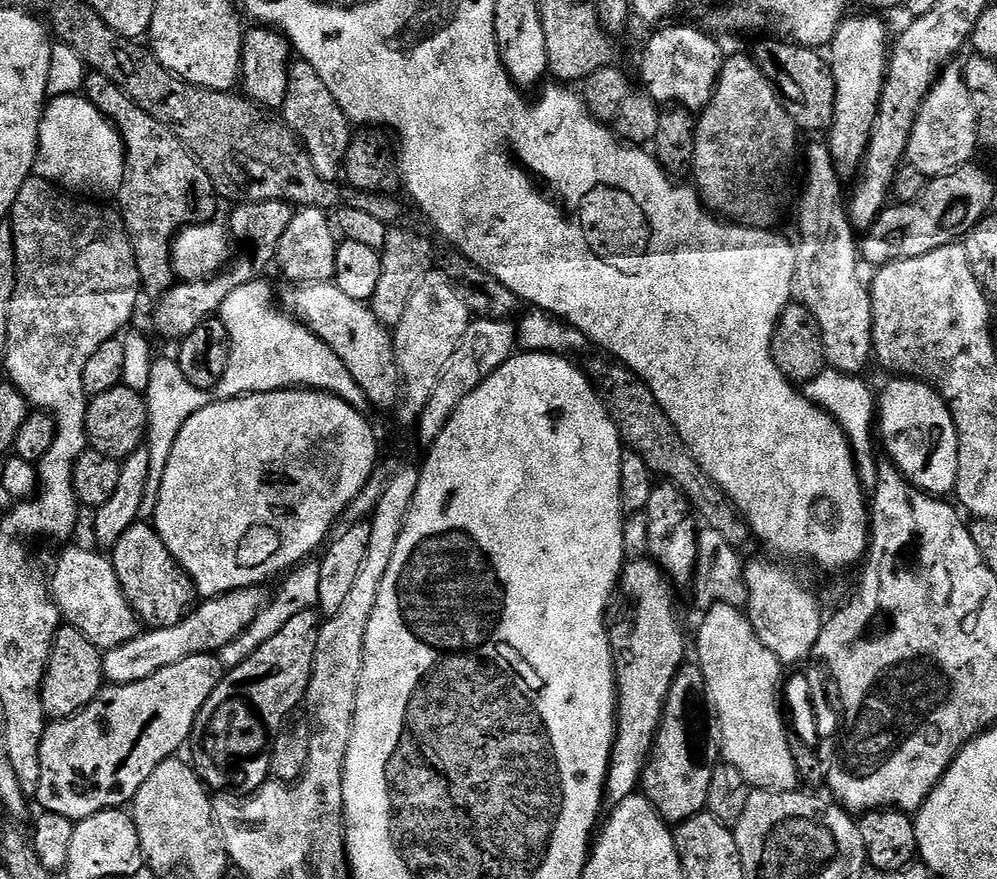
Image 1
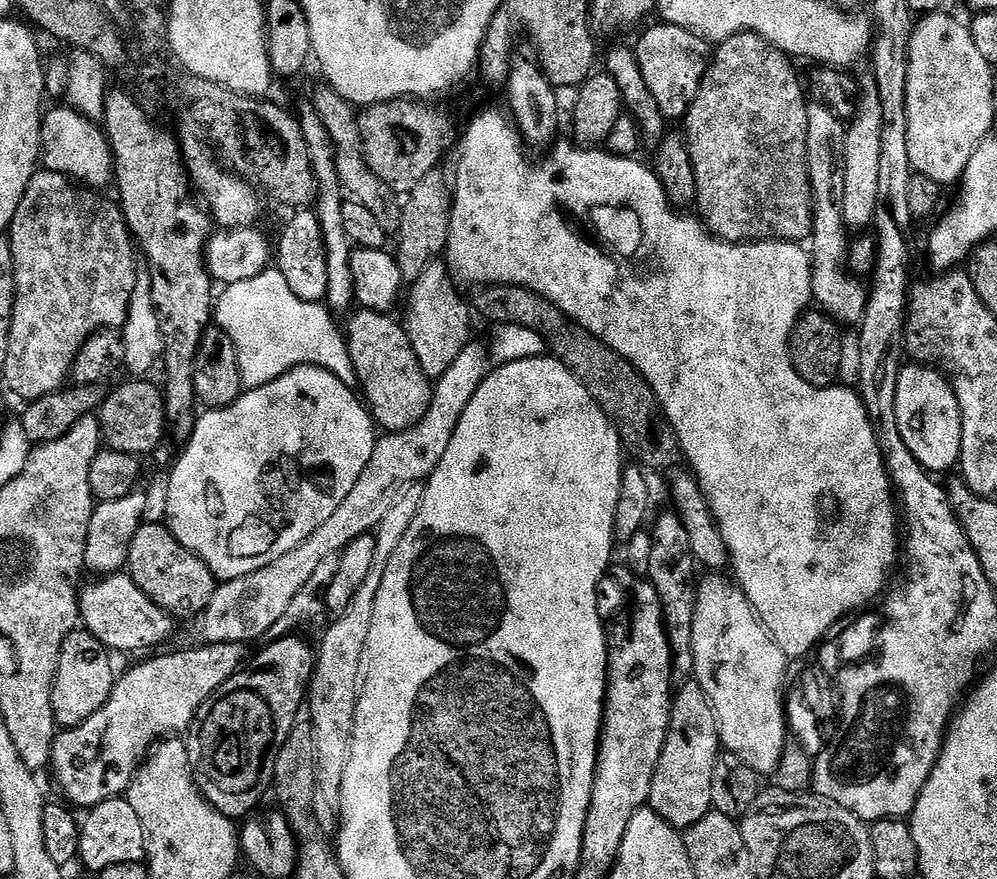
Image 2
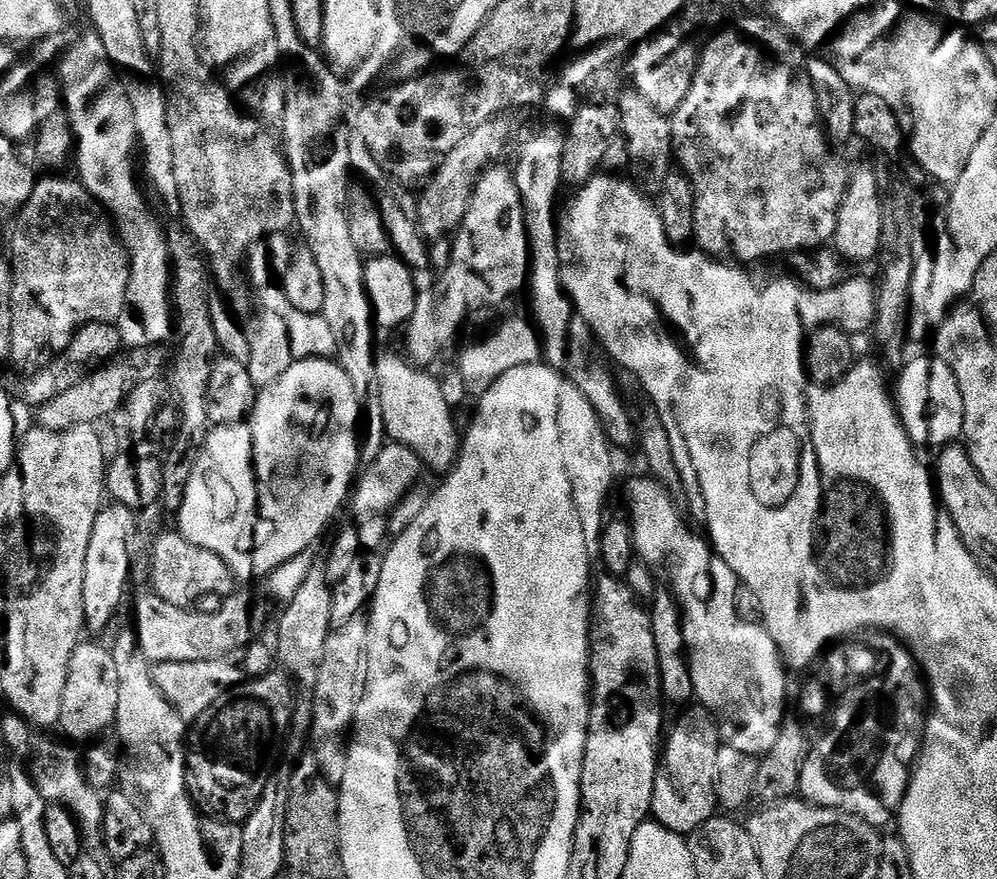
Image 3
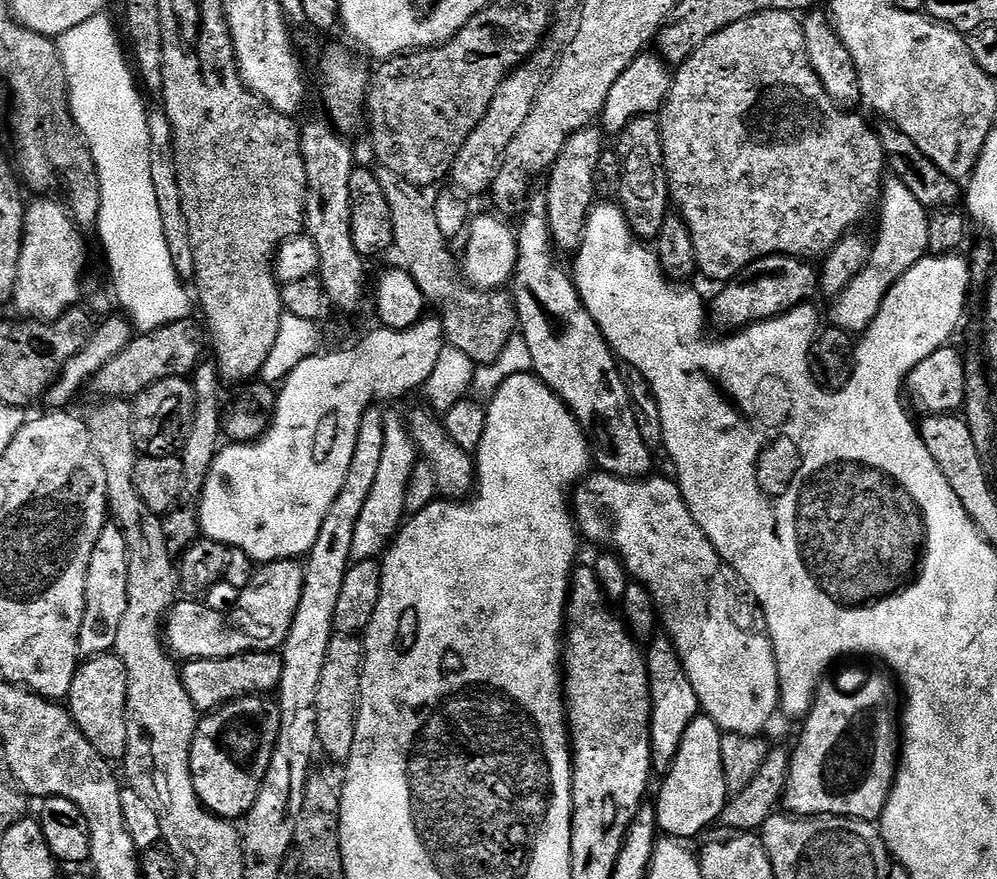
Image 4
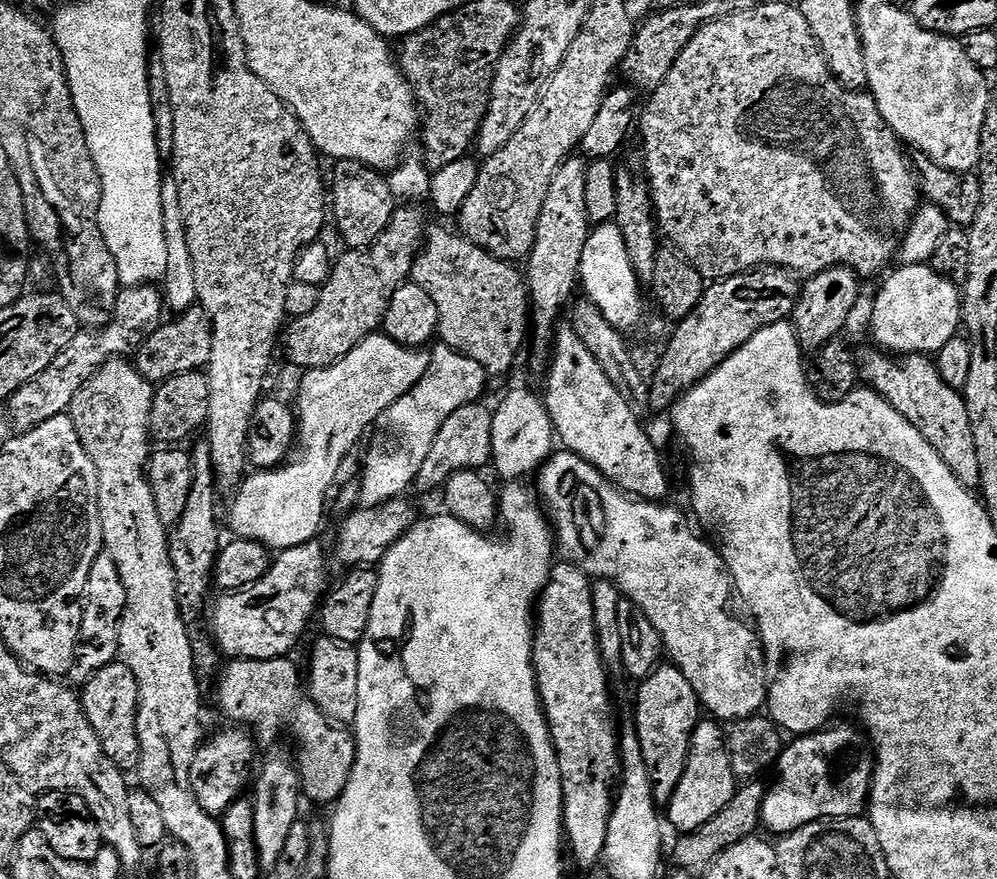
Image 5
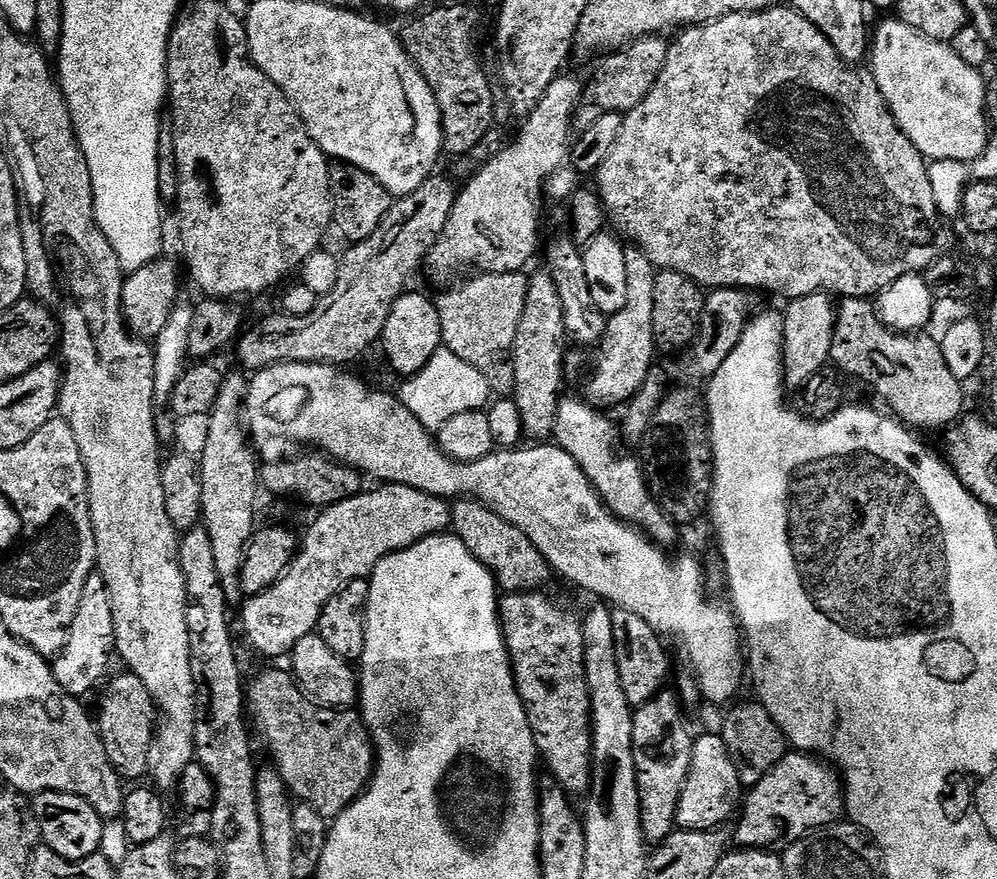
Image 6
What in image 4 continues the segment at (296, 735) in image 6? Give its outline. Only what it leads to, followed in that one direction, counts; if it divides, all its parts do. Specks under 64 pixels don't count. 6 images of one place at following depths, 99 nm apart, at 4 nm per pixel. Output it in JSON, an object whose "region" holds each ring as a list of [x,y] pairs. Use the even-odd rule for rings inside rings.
{"region":[[[279,651],[244,652],[241,656],[214,658],[213,660],[189,660],[183,665],[182,675],[186,694],[190,694],[197,713],[207,714],[224,707],[240,696],[272,694],[280,687],[282,658]]]}

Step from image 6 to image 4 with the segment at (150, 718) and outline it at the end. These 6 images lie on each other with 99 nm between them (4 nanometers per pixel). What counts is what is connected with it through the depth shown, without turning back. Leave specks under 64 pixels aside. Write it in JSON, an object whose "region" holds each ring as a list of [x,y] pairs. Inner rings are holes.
{"region":[[[114,654],[85,659],[76,669],[76,677],[66,697],[66,707],[72,713],[72,721],[82,730],[86,742],[98,750],[102,759],[109,762],[123,761],[126,754],[126,702],[128,701],[128,675],[126,666]]]}

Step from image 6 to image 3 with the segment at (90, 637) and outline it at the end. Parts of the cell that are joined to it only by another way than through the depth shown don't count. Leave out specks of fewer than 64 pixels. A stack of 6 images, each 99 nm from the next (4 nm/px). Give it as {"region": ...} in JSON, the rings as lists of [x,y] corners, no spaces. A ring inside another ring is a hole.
{"region":[[[112,502],[101,508],[94,522],[94,534],[90,534],[90,547],[86,550],[86,574],[82,578],[84,622],[89,633],[106,631],[124,604],[128,579],[132,576],[132,543],[136,540],[136,516],[137,513],[133,509]]]}

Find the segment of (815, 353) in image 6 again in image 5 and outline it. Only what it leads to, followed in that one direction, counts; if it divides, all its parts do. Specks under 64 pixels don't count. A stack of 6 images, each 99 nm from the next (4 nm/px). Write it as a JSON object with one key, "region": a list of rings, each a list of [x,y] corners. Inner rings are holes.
{"region":[[[843,266],[822,270],[822,274],[814,274],[803,281],[796,309],[791,314],[790,323],[796,329],[796,337],[805,353],[816,352],[826,342],[837,339],[840,332],[848,324],[856,303],[860,300],[861,277],[852,268]]]}

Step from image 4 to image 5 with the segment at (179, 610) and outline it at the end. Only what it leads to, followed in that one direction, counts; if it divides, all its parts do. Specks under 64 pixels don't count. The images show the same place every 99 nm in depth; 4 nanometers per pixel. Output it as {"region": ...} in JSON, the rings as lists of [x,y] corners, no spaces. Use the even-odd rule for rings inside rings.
{"region":[[[313,542],[310,544],[303,544],[302,546],[294,546],[293,548],[285,548],[273,559],[272,564],[268,568],[268,573],[262,577],[258,582],[254,582],[249,588],[245,588],[238,592],[231,594],[221,595],[221,600],[214,604],[214,611],[211,613],[212,616],[212,628],[211,631],[214,633],[214,639],[218,645],[219,651],[223,653],[225,657],[234,660],[273,660],[279,656],[287,657],[288,652],[296,643],[300,640],[300,635],[308,628],[308,623],[313,623],[314,617],[317,615],[318,609],[321,607],[322,601],[329,591],[330,583],[328,584],[328,560],[324,557],[324,548],[320,545],[320,542]]]}

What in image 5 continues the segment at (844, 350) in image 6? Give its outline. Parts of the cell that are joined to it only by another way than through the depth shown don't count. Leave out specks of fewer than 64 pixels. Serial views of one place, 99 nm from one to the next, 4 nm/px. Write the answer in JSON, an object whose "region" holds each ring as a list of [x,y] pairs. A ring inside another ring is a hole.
{"region":[[[883,350],[860,352],[858,356],[858,376],[869,389],[882,397],[950,466],[950,474],[958,478],[965,488],[979,489],[980,471],[978,453],[974,450],[974,434],[970,434],[970,418],[966,414],[966,402],[957,389],[945,384],[938,374],[935,363],[924,354],[889,354]]]}

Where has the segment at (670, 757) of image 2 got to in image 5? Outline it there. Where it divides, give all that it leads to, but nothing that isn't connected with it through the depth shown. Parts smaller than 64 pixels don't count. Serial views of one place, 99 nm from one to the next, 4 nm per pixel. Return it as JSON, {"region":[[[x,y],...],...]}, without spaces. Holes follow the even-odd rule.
{"region":[[[701,719],[690,738],[690,750],[686,758],[686,770],[682,774],[682,782],[678,782],[678,790],[674,790],[666,806],[667,823],[669,820],[680,834],[696,832],[702,826],[706,826],[710,818],[714,818],[728,808],[730,798],[734,798],[737,787],[738,781],[730,766],[725,729],[715,719]]]}

